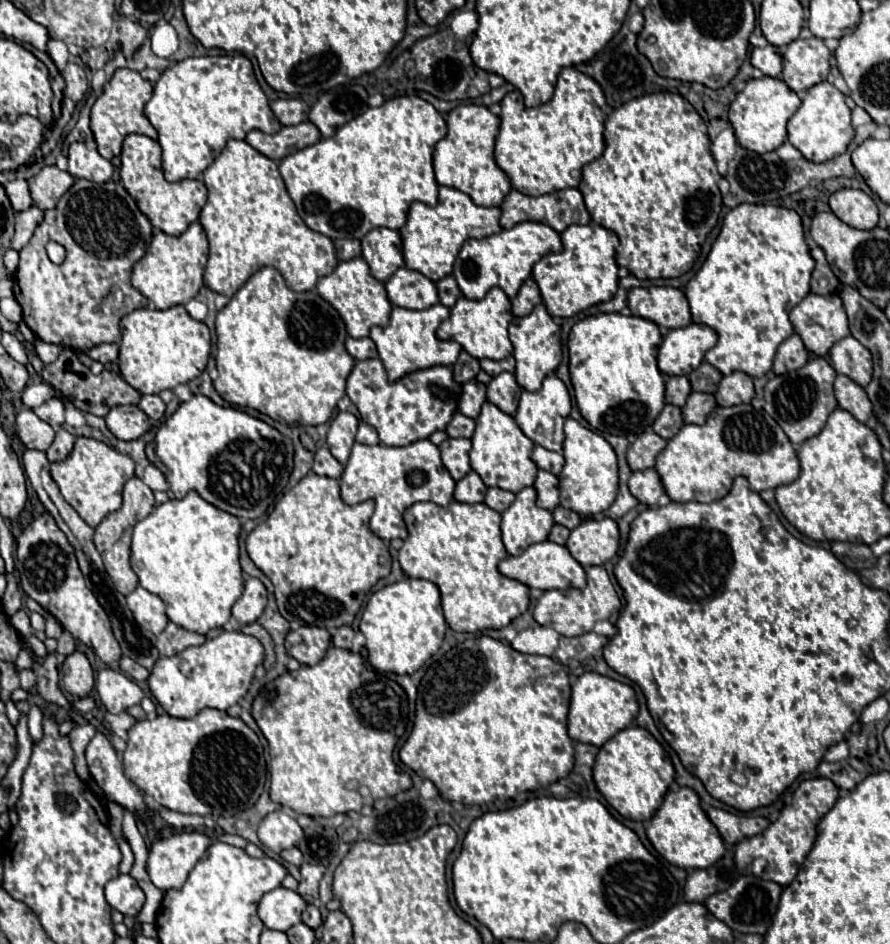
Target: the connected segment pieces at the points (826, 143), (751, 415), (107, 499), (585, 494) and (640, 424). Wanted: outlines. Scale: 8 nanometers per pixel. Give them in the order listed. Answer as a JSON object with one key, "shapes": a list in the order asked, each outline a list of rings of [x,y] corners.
{"shapes":[[[[820,82],[812,86],[804,100],[800,110],[788,120],[788,142],[800,150],[800,154],[810,162],[826,162],[842,152],[846,152],[846,146],[850,144],[854,136],[854,130],[850,126],[850,108],[846,104],[846,96],[836,90],[830,82]]],[[[752,404],[714,408],[702,426],[684,424],[658,454],[654,468],[664,492],[674,502],[720,500],[730,492],[732,480],[738,474],[748,480],[754,492],[790,484],[800,474],[796,452],[784,430],[770,414]]],[[[76,438],[76,444],[68,458],[50,464],[52,480],[58,484],[64,500],[80,514],[88,526],[98,526],[100,520],[122,506],[122,486],[134,476],[134,462],[130,456],[120,454],[112,446],[92,440]]],[[[566,418],[564,424],[564,468],[558,474],[560,480],[560,506],[574,510],[582,516],[594,516],[604,512],[616,498],[618,492],[618,466],[612,446],[590,428],[580,426],[576,420]]],[[[596,314],[576,322],[568,336],[568,370],[574,386],[574,398],[582,418],[602,434],[642,434],[652,430],[652,422],[664,408],[664,376],[658,370],[656,354],[662,334],[650,320],[622,314]]]]}

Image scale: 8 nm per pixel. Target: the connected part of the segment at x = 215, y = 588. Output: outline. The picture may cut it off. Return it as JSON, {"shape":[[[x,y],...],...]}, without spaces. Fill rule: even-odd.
{"shape":[[[188,492],[182,500],[156,506],[134,526],[130,564],[140,586],[160,596],[168,620],[190,632],[208,634],[230,620],[232,604],[242,594],[238,534],[236,516],[204,502],[196,492]]]}

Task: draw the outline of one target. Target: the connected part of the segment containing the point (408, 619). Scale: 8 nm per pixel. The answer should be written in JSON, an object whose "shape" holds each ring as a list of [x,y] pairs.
{"shape":[[[404,578],[374,592],[364,606],[360,620],[370,666],[394,674],[414,674],[440,648],[446,628],[438,586],[416,578]]]}

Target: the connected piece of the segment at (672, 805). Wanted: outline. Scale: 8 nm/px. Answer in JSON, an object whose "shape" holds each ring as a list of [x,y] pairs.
{"shape":[[[672,788],[666,794],[662,806],[646,826],[646,836],[662,858],[684,870],[708,868],[712,862],[720,860],[726,850],[716,826],[712,826],[706,812],[700,808],[700,798],[690,788]]]}

